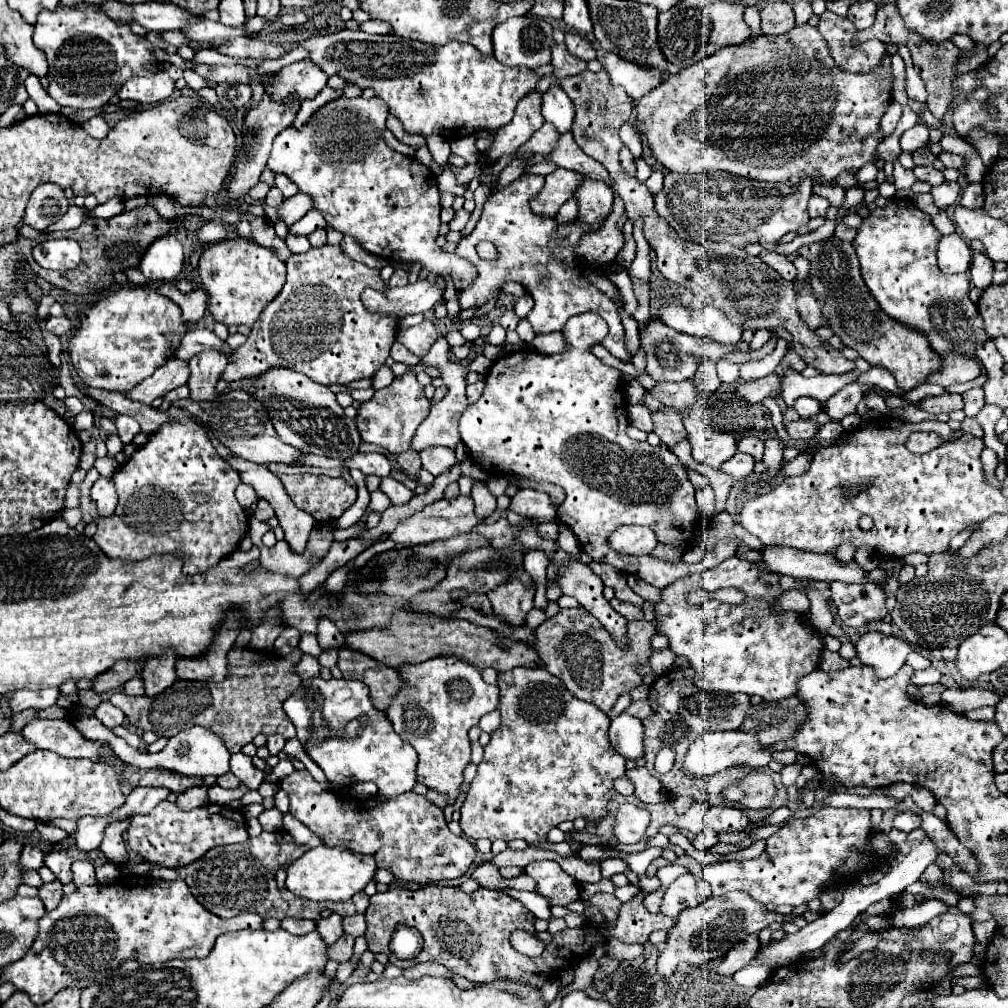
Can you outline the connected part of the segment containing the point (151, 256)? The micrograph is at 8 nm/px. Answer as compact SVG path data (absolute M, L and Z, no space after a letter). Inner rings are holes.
M167 234L155 240L145 250L145 258L141 258L139 270L147 280L173 282L183 268L183 260L185 260L183 246L179 244L177 238Z

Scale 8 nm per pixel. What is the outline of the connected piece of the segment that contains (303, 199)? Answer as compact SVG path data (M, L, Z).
M297 192L295 196L291 196L283 202L283 206L279 208L279 216L283 218L283 222L287 226L291 226L297 220L301 220L311 208L313 208L313 200L309 200L309 196L305 196L305 192Z

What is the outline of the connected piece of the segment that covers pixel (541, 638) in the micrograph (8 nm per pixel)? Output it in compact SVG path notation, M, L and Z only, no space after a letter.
M583 608L561 610L555 618L545 620L535 632L535 650L545 668L555 674L575 698L591 702L607 714L621 694L641 686L643 678L637 674L635 664L639 660L649 660L651 636L655 632L655 626L645 620L631 622L631 628L627 630L631 650L621 650L613 642L611 634L601 626L601 622Z

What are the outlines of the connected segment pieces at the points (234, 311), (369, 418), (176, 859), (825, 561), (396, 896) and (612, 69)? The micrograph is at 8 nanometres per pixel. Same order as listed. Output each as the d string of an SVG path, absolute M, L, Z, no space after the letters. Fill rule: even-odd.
M233 238L211 244L201 254L198 271L209 301L209 314L225 326L253 326L263 308L277 296L285 284L285 262L269 248L247 238Z
M409 370L403 376L395 376L391 386L387 386L383 390L375 390L373 398L359 406L355 424L357 424L357 430L359 430L363 442L383 446L391 454L401 454L401 452L409 450L411 438L413 438L415 430L419 428L419 424L427 418L429 408L431 408L431 402L425 398L423 386L417 382L415 372Z
M165 800L151 814L135 816L131 820L131 826L127 830L127 844L133 852L137 852L147 862L179 868L195 862L215 846L245 842L249 838L245 830L245 818L239 810L233 810L229 806L215 806L215 810L211 808L213 806L201 806L197 810L183 812L175 804Z
M767 546L763 550L763 564L777 574L787 574L799 580L823 580L823 582L845 582L845 584L867 584L871 582L867 572L855 562L839 562L833 554L801 552L795 548Z
M391 886L387 892L377 892L371 896L371 904L367 908L367 942L371 952L385 952L389 962L399 968L409 968L419 962L437 962L449 968L453 974L459 974L471 982L493 982L497 978L509 980L525 980L529 986L541 988L547 980L551 980L563 966L573 966L577 960L583 960L591 954L597 942L607 942L609 938L617 938L625 944L645 944L649 934L655 930L669 930L675 920L665 914L651 914L643 906L643 898L647 892L639 892L629 902L621 904L615 926L585 922L581 928L565 928L563 932L549 934L541 932L541 940L545 942L545 952L539 958L531 958L519 954L509 944L509 934L513 930L535 932L535 916L515 898L497 892L479 888L471 894L465 894L461 888L441 888L441 886L421 886L421 888L405 888ZM397 924L413 926L423 936L423 950L413 960L397 960L389 950L389 938Z
M607 54L603 68L609 74L611 84L623 86L633 100L643 98L663 82L663 72L659 68L641 68L641 64L621 60L617 54Z

